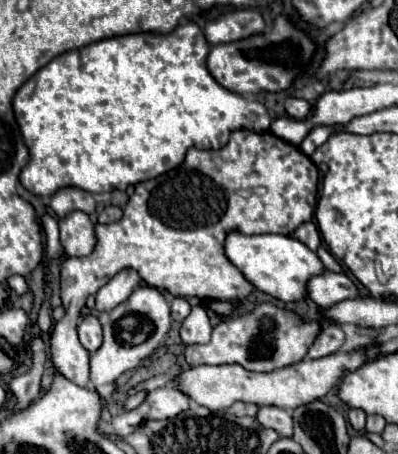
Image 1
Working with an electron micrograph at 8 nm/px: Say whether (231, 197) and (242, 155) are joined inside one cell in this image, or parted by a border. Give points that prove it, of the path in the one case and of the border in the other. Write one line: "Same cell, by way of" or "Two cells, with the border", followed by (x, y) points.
Same cell, by way of (241, 161)

